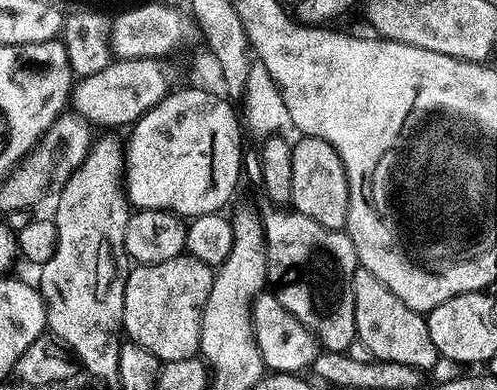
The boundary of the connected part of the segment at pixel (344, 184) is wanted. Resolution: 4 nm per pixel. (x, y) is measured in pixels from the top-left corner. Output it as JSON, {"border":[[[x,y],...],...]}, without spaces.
{"border":[[[300,136],[292,147],[292,204],[295,213],[322,224],[322,228],[344,230],[348,225],[348,177],[338,152],[326,140]]]}

